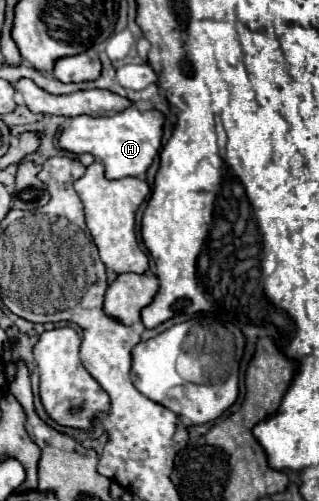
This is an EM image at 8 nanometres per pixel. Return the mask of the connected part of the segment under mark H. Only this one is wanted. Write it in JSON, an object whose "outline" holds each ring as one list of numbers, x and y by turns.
{"outline":[[134,106,126,108,108,118,92,118,92,116,76,116,70,126,60,136,60,148,84,154,90,152,94,158,102,160,106,166,108,180,120,180,126,176,144,176,152,166,154,158,160,152,164,136,164,114,158,110,140,112]]}

